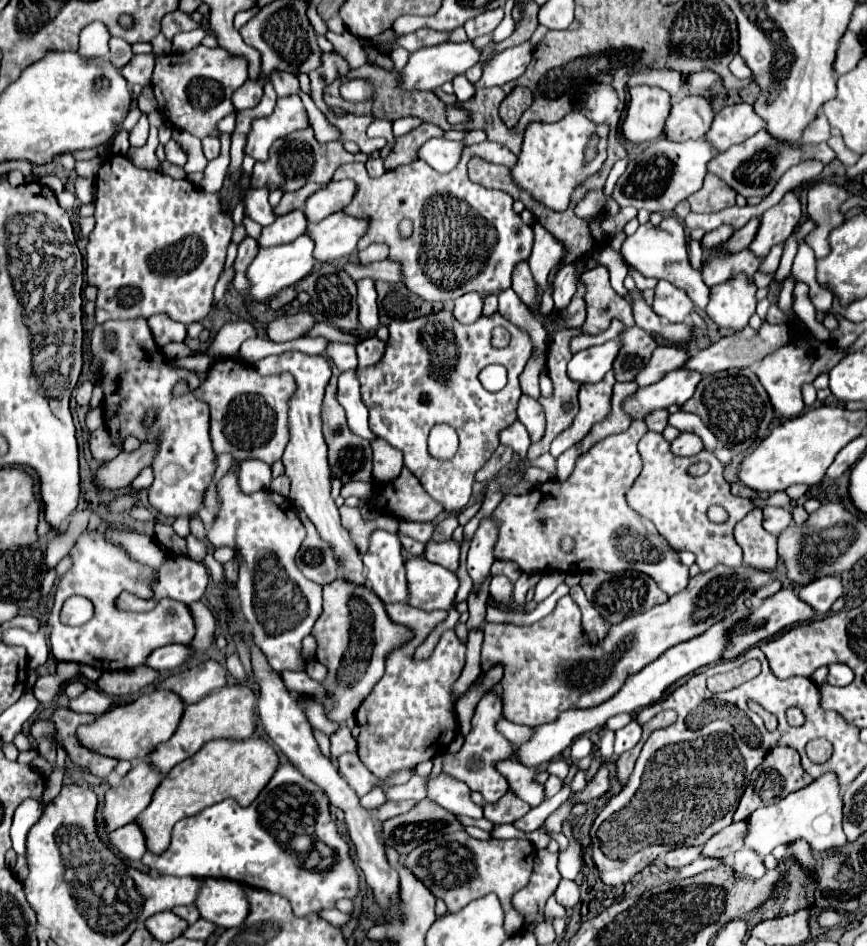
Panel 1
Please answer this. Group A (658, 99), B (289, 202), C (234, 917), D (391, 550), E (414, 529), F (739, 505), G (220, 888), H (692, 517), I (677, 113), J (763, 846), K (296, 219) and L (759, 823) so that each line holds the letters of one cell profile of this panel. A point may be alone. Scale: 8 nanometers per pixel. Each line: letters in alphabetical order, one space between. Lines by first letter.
A
B
C G
D
E
F H
I
J L
K

